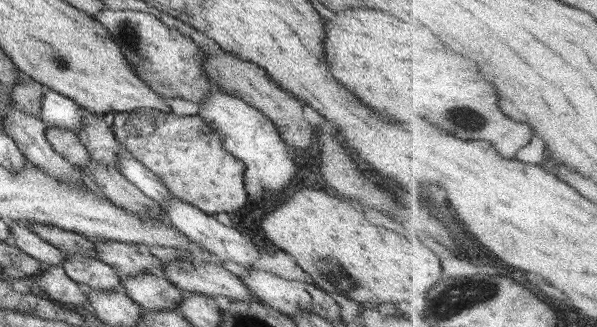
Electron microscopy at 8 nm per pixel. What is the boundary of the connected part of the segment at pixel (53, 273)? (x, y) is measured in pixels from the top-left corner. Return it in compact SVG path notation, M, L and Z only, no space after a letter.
M45 265L33 279L39 283L41 293L47 293L49 299L74 306L88 306L87 295L81 291L79 283L65 273L62 265Z

